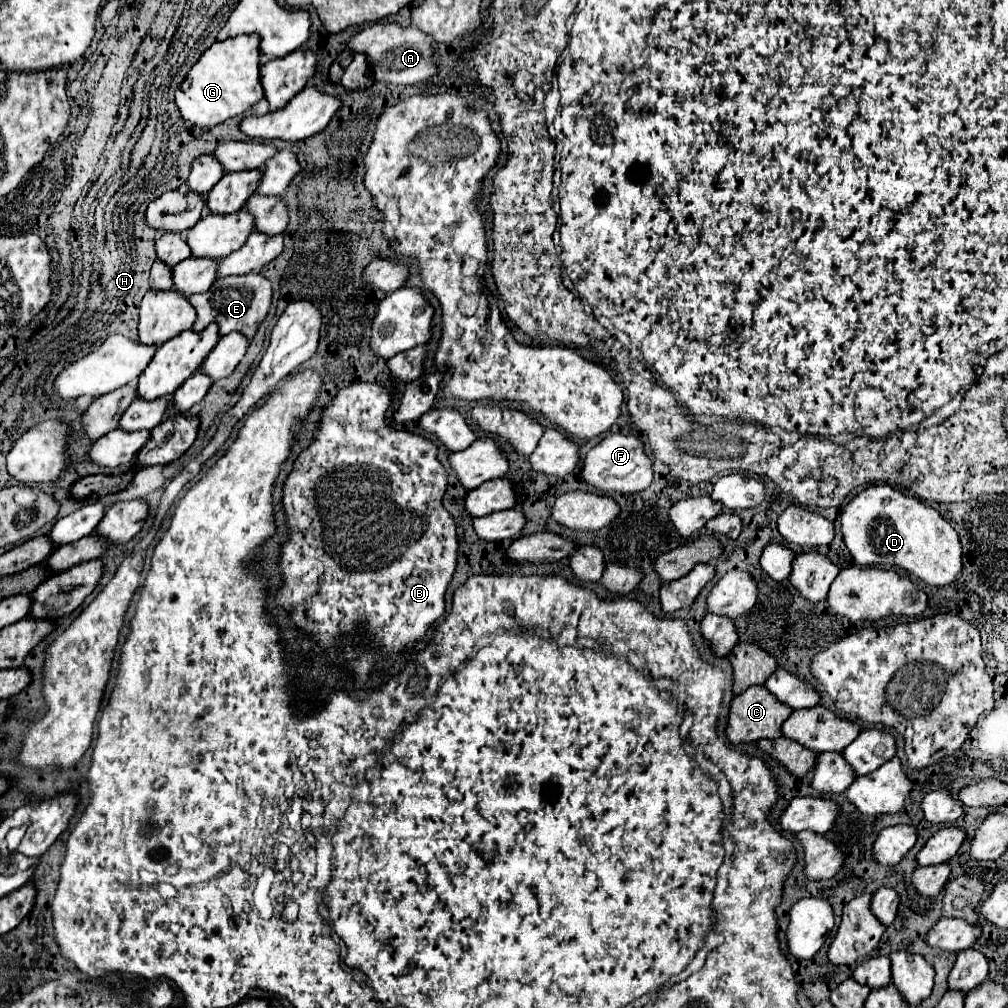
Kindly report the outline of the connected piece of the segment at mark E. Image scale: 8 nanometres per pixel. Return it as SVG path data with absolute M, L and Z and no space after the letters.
M256 272L250 274L242 274L242 276L226 276L226 278L218 278L208 292L204 294L192 294L190 304L196 308L198 312L198 320L194 324L194 330L200 332L204 330L210 322L216 322L220 326L220 334L230 334L232 330L242 330L242 334L246 334L246 338L252 340L252 336L256 334L258 326L264 322L268 310L270 310L270 302L272 302L272 286L270 282Z

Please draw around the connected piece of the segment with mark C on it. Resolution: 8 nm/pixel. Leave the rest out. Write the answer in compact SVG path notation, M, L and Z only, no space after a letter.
M750 686L746 692L734 696L730 706L730 722L726 728L726 734L732 744L744 744L744 742L758 742L762 738L778 738L782 736L782 722L792 714L792 708L774 698L766 690L766 686Z

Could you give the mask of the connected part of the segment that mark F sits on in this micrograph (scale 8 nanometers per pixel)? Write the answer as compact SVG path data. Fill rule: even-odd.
M608 434L586 454L582 468L582 478L602 494L634 494L646 490L652 474L652 460L644 452L644 442L634 434Z

